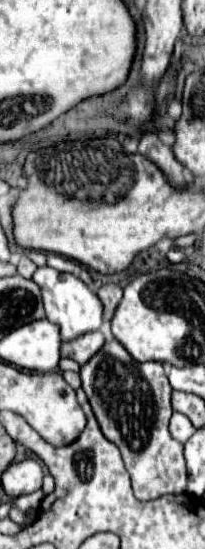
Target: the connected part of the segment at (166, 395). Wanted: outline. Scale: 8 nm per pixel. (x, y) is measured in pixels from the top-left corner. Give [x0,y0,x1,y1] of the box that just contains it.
[79,337,187,501]

